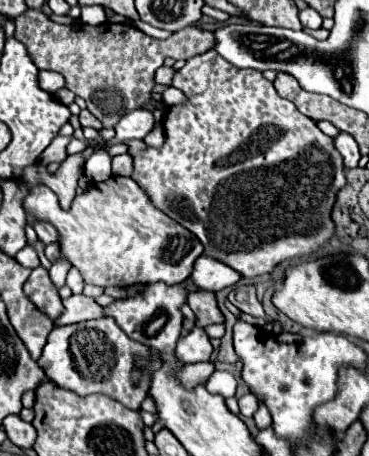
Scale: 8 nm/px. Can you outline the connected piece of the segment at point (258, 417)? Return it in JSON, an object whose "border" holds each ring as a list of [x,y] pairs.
{"border":[[[256,395],[256,399],[260,401],[260,407],[258,407],[258,411],[254,413],[254,421],[256,421],[258,429],[264,429],[264,425],[272,425],[272,417],[270,417],[270,411],[268,411],[264,399],[262,399],[260,395]]]}

